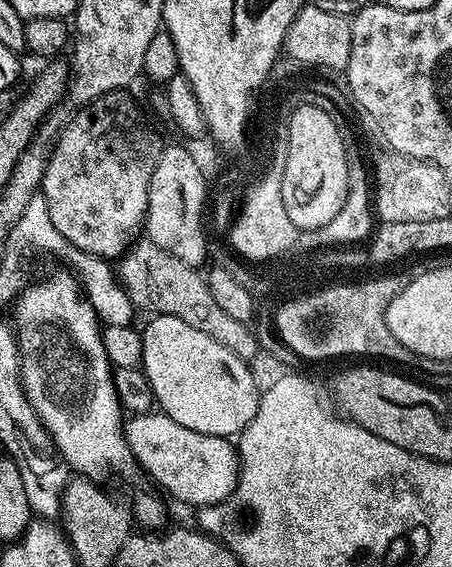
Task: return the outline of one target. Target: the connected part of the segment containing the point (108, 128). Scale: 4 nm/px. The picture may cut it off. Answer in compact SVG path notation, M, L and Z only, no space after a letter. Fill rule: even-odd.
M126 90L109 92L77 109L67 119L54 141L40 189L41 196L48 202L48 218L52 218L52 226L56 226L72 246L111 262L121 257L143 227L148 190L160 151L160 143L153 130L142 121L142 112L130 94Z

